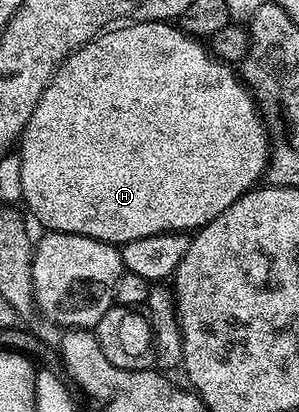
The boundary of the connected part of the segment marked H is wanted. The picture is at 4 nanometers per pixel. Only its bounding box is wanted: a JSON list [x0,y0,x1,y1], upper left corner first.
[18,20,270,245]

